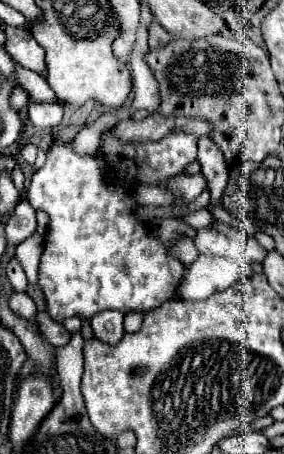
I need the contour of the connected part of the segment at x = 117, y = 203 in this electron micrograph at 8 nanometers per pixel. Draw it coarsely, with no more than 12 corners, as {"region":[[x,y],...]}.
{"region":[[196,136],[94,156],[52,144],[28,202],[50,216],[56,322],[150,312],[184,266],[128,188],[196,160]]}

